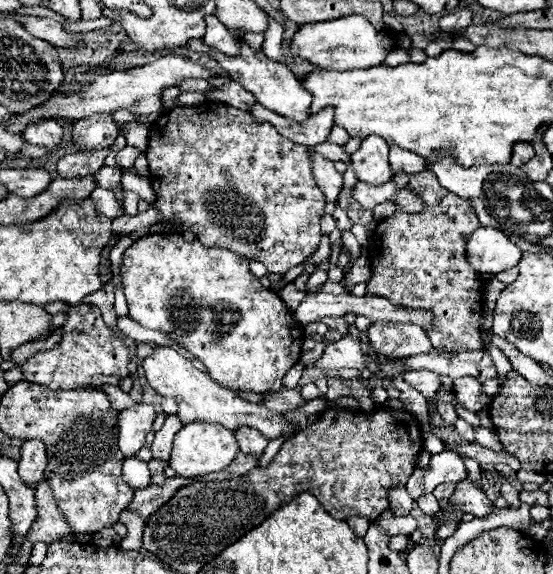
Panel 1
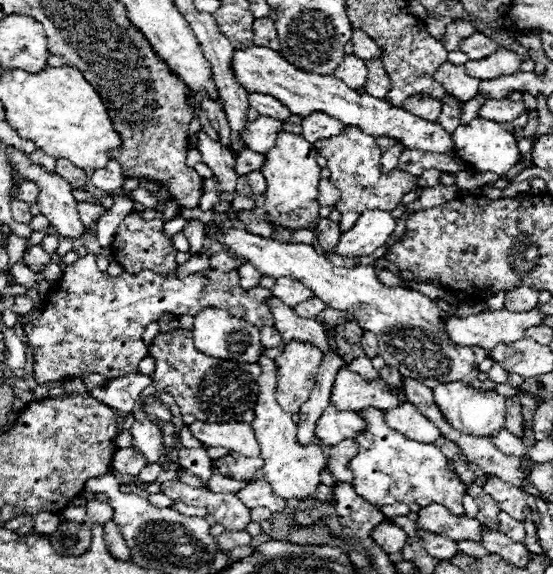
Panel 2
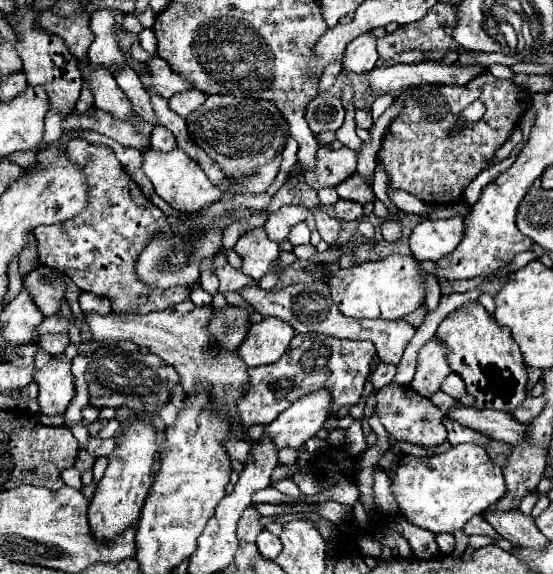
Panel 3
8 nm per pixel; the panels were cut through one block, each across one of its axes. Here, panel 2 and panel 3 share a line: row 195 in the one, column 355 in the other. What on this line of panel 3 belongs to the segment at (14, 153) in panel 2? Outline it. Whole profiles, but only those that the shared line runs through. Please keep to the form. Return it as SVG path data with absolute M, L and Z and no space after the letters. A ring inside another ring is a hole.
M366 32L358 38L354 38L346 46L344 54L344 70L346 72L370 72L376 66L376 60L380 58L376 52L376 36L372 32Z

